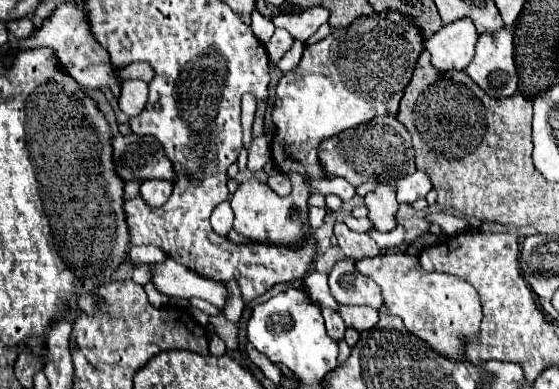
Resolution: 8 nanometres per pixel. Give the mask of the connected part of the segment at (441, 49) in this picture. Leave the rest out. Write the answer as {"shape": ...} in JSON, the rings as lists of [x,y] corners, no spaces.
{"shape":[[[459,19],[431,35],[425,43],[425,51],[431,55],[431,65],[439,71],[463,71],[473,59],[477,37],[471,19]]]}

